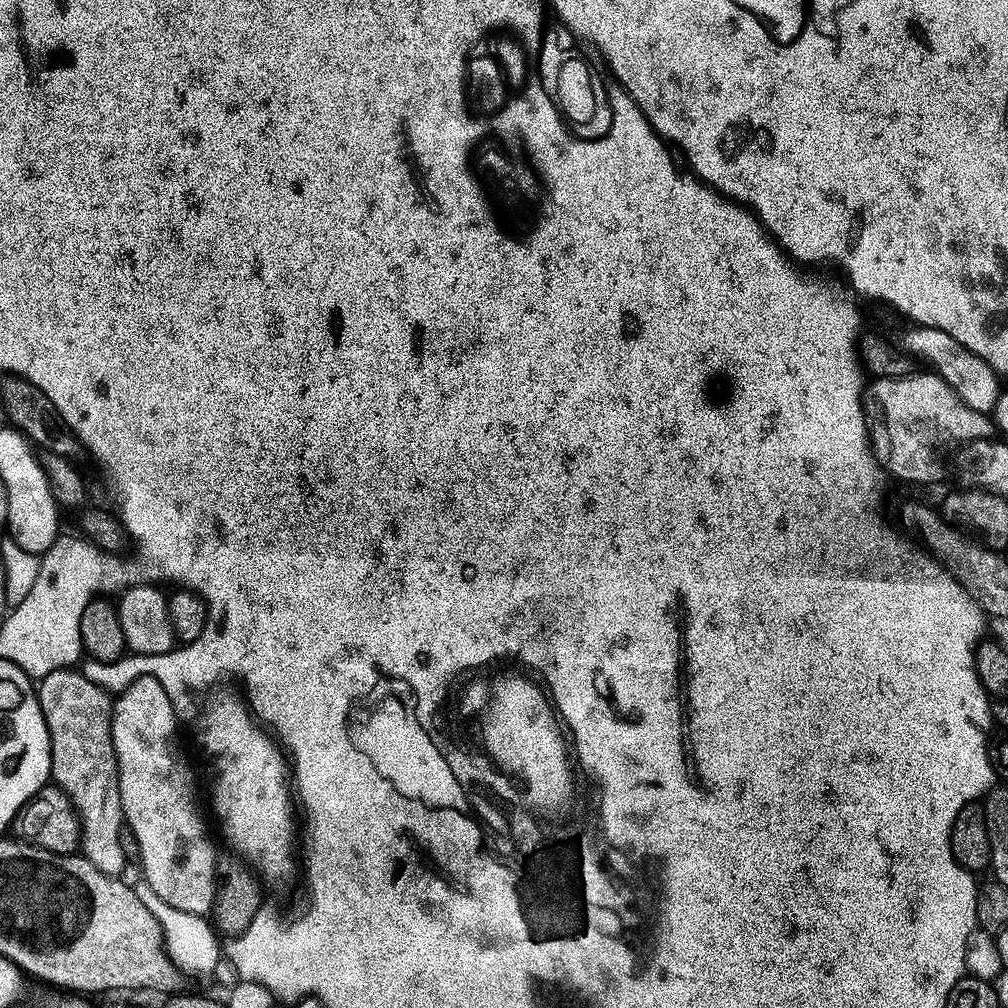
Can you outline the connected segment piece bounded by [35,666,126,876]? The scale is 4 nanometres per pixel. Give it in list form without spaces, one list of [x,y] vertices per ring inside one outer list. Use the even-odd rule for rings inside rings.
[[[75,667],[56,668],[50,674],[39,677],[35,685],[36,697],[40,703],[40,713],[50,734],[50,754],[52,755],[51,783],[61,788],[66,798],[74,806],[80,818],[79,851],[94,864],[102,874],[120,876],[126,861],[122,846],[118,843],[118,830],[125,827],[124,811],[120,805],[120,787],[116,770],[116,755],[112,749],[112,701],[94,681]]]

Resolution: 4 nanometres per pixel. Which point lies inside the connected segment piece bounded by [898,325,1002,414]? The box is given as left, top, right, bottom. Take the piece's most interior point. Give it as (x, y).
(969, 375)

